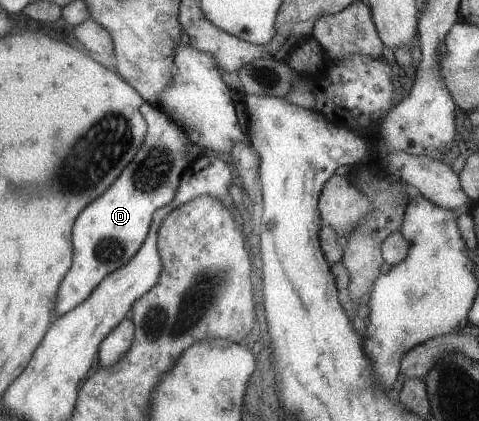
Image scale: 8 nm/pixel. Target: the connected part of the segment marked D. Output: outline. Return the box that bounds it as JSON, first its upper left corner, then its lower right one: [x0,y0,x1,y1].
[53,101,192,316]

